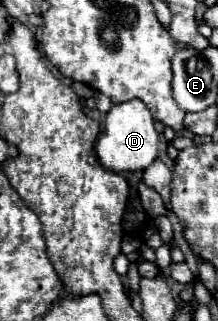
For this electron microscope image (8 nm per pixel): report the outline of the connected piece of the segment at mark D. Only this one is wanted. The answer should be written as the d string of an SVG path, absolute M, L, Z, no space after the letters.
M138 98L114 104L106 114L104 130L94 146L100 164L112 172L128 172L128 170L144 170L158 158L158 132L154 130L152 112Z

